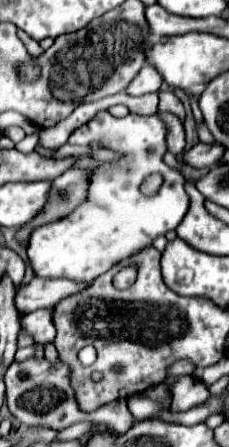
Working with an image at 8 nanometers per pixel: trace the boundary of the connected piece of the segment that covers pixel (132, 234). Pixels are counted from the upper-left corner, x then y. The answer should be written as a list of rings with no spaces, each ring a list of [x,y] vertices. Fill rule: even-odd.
[[[100,112],[88,124],[72,132],[68,144],[90,144],[100,140],[104,148],[124,152],[124,156],[116,162],[94,168],[88,200],[70,216],[44,224],[32,232],[28,256],[36,276],[94,280],[114,264],[152,246],[158,236],[166,236],[166,232],[178,228],[190,208],[190,196],[184,190],[184,176],[162,162],[162,154],[166,152],[164,136],[166,126],[156,114],[128,114],[126,118],[114,118],[108,112]],[[156,172],[162,174],[164,182],[156,194],[144,196],[140,186],[146,176]]]

